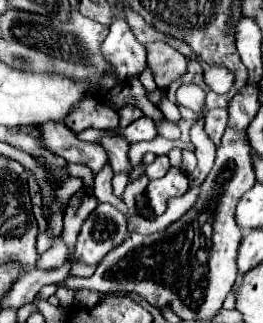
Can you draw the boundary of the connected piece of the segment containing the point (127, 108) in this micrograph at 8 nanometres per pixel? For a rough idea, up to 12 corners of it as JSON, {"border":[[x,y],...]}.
{"border":[[124,105],[120,115],[120,131],[136,121],[142,111],[134,105]]}

